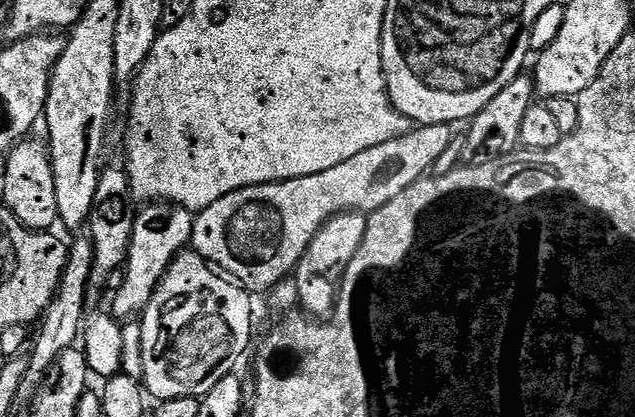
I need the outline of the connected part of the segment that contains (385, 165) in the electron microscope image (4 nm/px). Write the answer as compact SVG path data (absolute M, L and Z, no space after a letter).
M447 123L421 125L410 129L406 135L400 135L398 139L383 141L383 145L363 149L363 153L351 157L351 161L343 161L343 165L335 165L335 169L327 169L323 173L298 179L288 179L282 183L264 183L239 189L235 193L227 193L227 197L219 197L219 201L206 207L194 218L192 250L198 251L226 276L232 277L246 288L272 289L296 268L297 262L301 260L313 238L329 219L334 219L336 215L345 211L372 213L387 205L391 197L399 197L403 189L426 178L432 172L435 161L447 151L447 145L451 144L454 134L454 128Z

